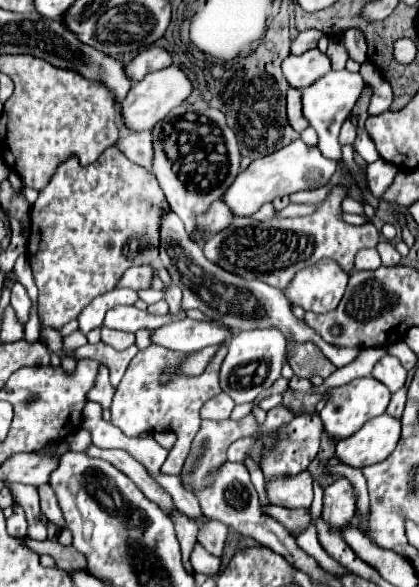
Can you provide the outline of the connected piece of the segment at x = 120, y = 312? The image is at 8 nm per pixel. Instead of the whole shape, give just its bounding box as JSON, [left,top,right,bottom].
[103,305,175,331]

